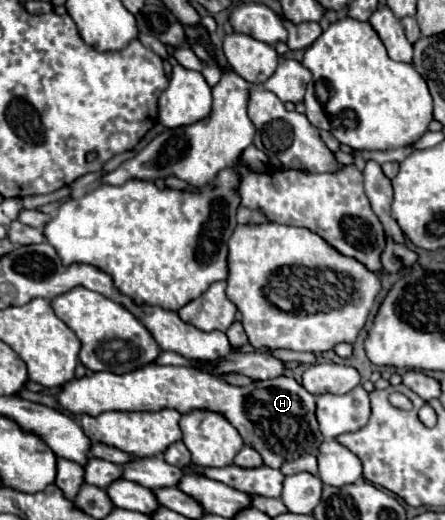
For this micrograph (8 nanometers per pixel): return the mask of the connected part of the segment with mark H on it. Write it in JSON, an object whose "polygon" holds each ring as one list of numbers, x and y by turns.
{"polygon":[[153,363,123,375,97,371,81,379,75,377,65,383,55,397,71,415,87,413,93,417,103,411,161,411,169,407,179,413,189,413,205,407,223,413,239,431,243,441,263,457,265,465,275,469,307,453,317,455,317,449,323,443,323,435,315,419,315,397,287,375,267,381,253,381,247,387,235,387,193,367,163,367]]}

